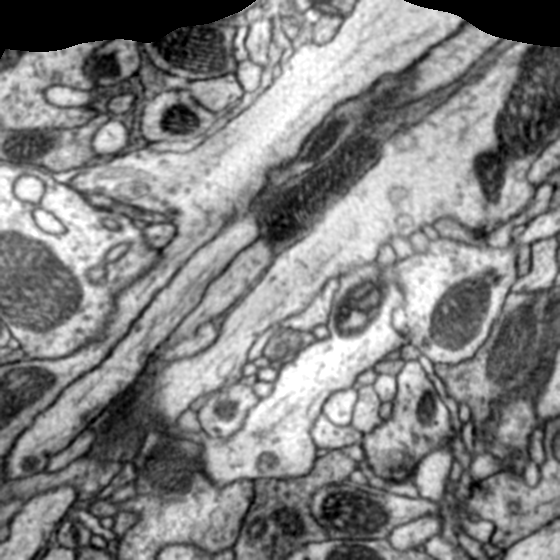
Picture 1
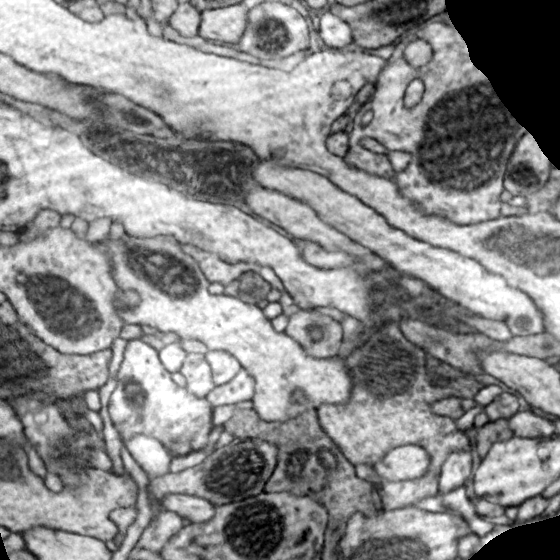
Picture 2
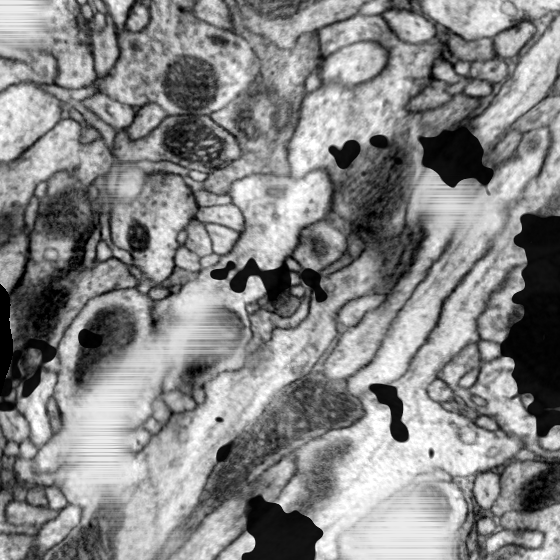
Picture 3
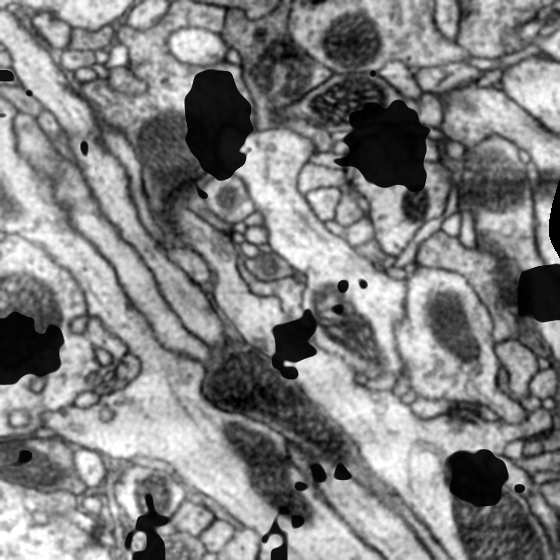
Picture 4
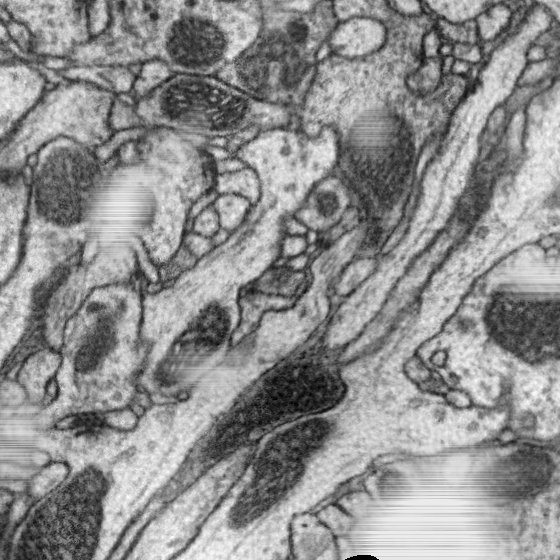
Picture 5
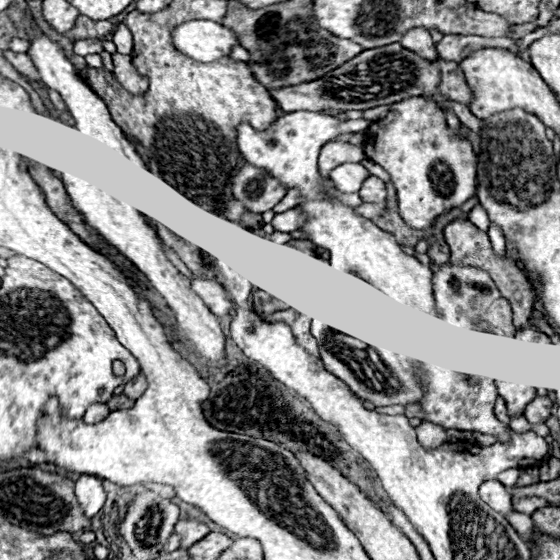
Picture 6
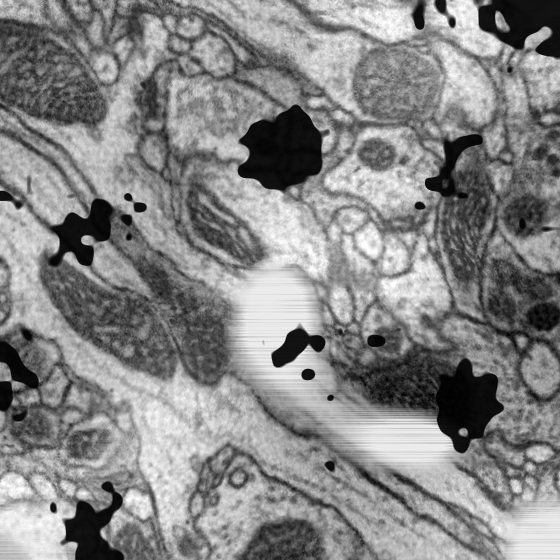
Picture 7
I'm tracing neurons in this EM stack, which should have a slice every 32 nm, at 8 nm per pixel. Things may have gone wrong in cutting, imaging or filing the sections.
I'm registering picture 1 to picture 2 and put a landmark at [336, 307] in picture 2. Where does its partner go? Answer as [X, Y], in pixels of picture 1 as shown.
[198, 395]

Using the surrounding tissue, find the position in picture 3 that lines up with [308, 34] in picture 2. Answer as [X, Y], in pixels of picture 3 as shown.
[464, 494]

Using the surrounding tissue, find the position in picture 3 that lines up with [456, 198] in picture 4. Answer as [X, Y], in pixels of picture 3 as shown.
[100, 229]

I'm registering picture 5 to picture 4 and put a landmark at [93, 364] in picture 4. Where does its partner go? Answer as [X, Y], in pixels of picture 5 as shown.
[451, 363]

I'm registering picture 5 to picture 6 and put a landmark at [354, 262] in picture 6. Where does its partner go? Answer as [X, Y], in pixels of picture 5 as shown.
[211, 303]

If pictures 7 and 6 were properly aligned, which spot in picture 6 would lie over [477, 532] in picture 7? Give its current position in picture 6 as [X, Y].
[48, 100]

